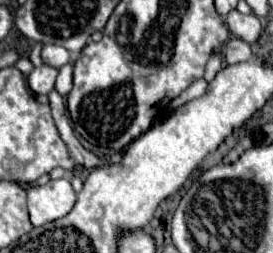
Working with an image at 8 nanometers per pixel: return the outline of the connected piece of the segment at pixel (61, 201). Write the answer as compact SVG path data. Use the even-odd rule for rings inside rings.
M67 177L49 181L43 187L27 187L27 207L31 223L41 227L59 217L65 217L75 205L75 191Z

